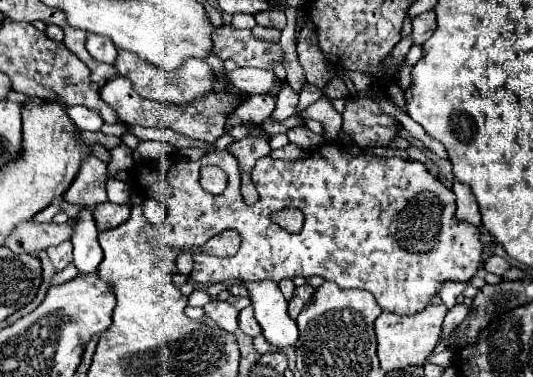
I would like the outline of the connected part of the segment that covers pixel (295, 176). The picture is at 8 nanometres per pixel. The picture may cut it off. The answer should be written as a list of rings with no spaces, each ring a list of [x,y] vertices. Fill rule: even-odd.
[[[323,143],[309,157],[297,161],[281,161],[271,157],[261,157],[251,171],[255,189],[259,191],[259,201],[255,205],[245,205],[241,199],[241,169],[239,161],[229,151],[205,153],[199,161],[179,159],[169,167],[165,179],[151,183],[145,189],[145,197],[159,199],[167,207],[167,215],[161,227],[155,227],[155,239],[161,247],[173,251],[189,251],[193,255],[191,279],[203,285],[223,283],[223,281],[283,281],[295,277],[319,275],[325,281],[333,281],[339,287],[357,287],[371,291],[383,311],[397,315],[415,315],[423,311],[433,297],[439,295],[447,281],[467,283],[475,277],[483,263],[483,243],[481,231],[473,225],[455,221],[455,195],[437,177],[433,177],[427,167],[419,161],[399,159],[399,157],[377,157],[371,153],[351,155],[335,143]],[[205,165],[217,165],[227,173],[227,189],[221,195],[211,195],[203,191],[199,183],[199,171]],[[285,207],[295,207],[305,215],[303,229],[299,233],[289,233],[271,221],[273,211]],[[235,229],[239,231],[241,249],[231,259],[217,259],[203,255],[201,243],[207,243],[213,235]]]

